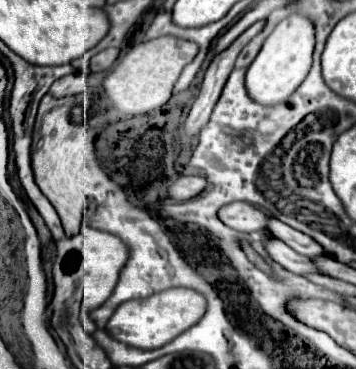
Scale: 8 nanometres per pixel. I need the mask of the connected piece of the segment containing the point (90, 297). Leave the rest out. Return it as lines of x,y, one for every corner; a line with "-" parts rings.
85,229
83,231
83,243
81,243
81,263
79,263
79,271
81,271
81,305
87,311
93,311
97,307
101,307
107,297
113,293
119,273
125,267
125,261
129,259
129,247
113,233
107,231
99,231
99,229

